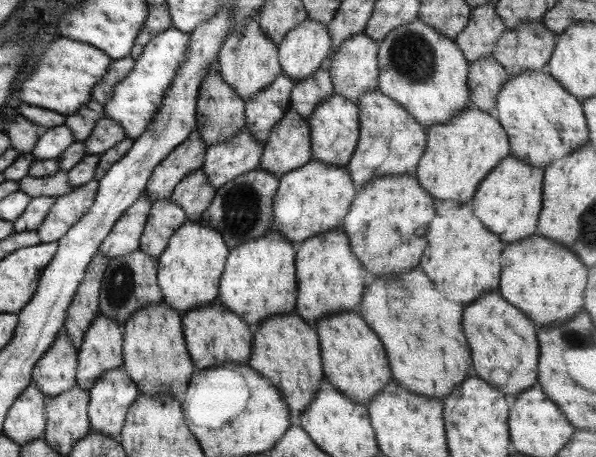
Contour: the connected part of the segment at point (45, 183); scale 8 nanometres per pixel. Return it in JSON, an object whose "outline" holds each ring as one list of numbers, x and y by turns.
{"outline":[[56,171,44,177,24,177,17,181,22,193,28,197,35,198,40,196,57,198,68,194,74,187,68,185,68,175,64,171]]}

